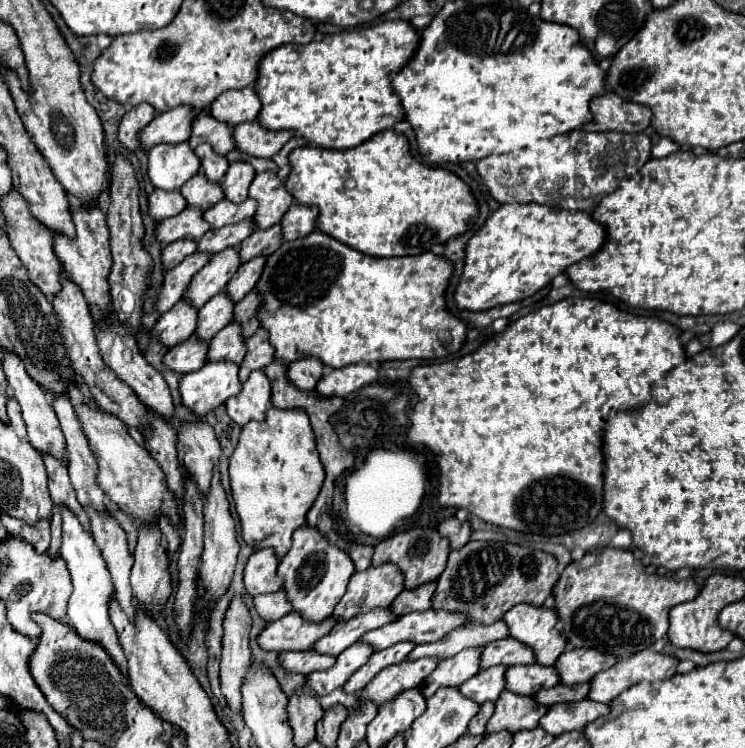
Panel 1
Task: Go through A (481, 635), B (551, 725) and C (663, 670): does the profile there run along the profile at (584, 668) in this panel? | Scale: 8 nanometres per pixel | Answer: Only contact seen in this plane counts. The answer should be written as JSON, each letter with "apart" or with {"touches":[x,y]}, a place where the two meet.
{"A":"apart","B":"apart","C":{"touches":[602,670]}}

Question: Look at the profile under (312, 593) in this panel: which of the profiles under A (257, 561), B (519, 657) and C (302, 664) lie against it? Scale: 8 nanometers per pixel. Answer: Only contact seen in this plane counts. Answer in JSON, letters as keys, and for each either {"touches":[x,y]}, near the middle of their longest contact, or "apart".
{"A":{"touches":[277,575]},"B":"apart","C":"apart"}

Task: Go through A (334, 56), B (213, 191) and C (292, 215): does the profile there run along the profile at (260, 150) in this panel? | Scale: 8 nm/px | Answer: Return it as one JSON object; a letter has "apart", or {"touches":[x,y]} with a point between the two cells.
{"A":{"touches":[271,129]},"B":"apart","C":"apart"}

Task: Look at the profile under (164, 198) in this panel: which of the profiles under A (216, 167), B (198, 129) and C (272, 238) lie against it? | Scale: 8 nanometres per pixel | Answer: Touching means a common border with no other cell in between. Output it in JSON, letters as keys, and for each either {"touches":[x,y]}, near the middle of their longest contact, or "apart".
{"A":"apart","B":"apart","C":"apart"}

